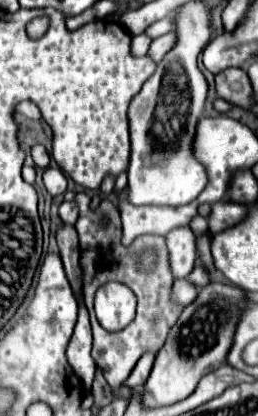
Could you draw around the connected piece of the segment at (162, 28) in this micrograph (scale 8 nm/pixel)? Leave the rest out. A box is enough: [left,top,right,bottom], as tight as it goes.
[145,17,173,39]

